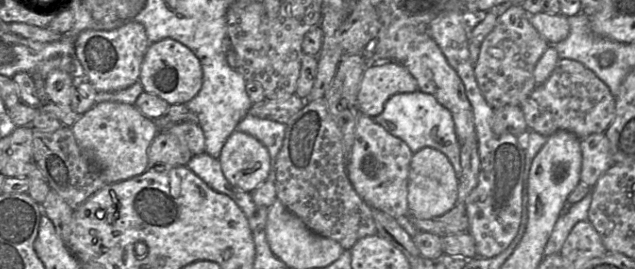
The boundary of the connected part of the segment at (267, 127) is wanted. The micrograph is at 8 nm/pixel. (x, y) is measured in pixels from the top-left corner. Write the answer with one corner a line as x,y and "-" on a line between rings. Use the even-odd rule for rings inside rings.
247,114
238,123
236,130
253,136
267,148
270,155
270,172
267,181
275,183
276,159
284,142
286,125

